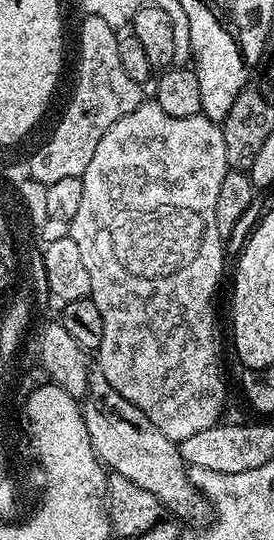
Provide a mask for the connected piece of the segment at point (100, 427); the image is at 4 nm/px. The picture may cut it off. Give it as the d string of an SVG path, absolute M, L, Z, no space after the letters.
M98 370L89 371L88 393L82 398L82 411L96 455L115 475L134 482L134 486L142 486L142 490L150 490L150 494L154 494L154 498L158 498L165 509L181 521L184 519L196 524L207 516L209 519L210 505L203 492L192 484L177 441L166 438L166 434L162 434L162 430L158 430L158 426L154 426L154 422L150 422L150 418L146 418L142 410L138 410L138 406L126 402L126 398L122 398L122 394L118 394L118 390L114 390L114 386L110 386L110 382L106 382L106 378Z

